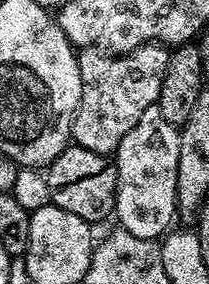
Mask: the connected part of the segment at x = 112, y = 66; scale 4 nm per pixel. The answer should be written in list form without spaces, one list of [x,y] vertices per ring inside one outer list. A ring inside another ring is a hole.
[[[142,43],[136,51],[108,53],[97,47],[78,52],[81,69],[81,101],[71,122],[74,146],[114,156],[121,137],[141,121],[145,109],[156,106],[171,51],[161,43]]]

